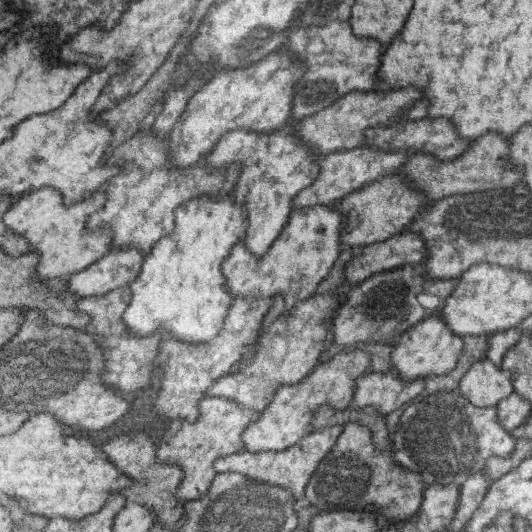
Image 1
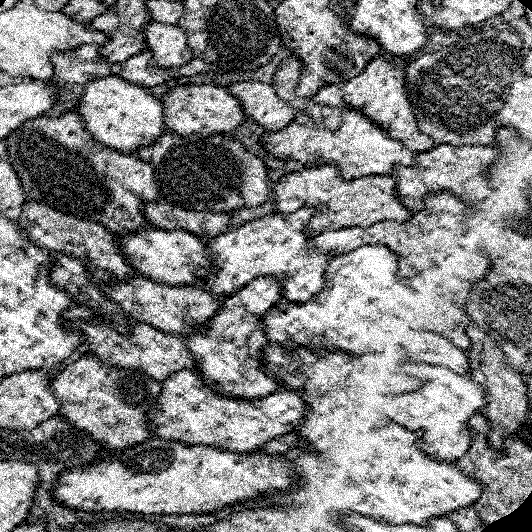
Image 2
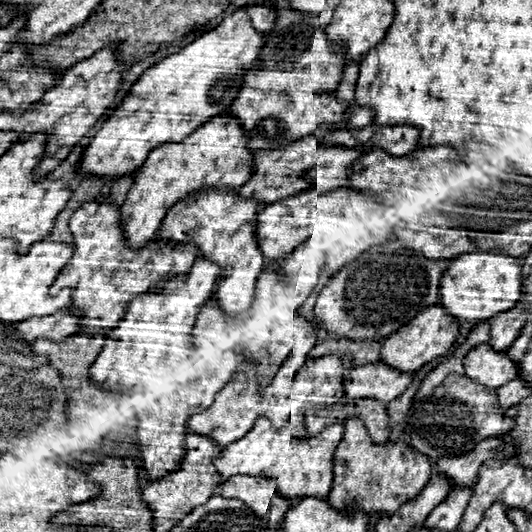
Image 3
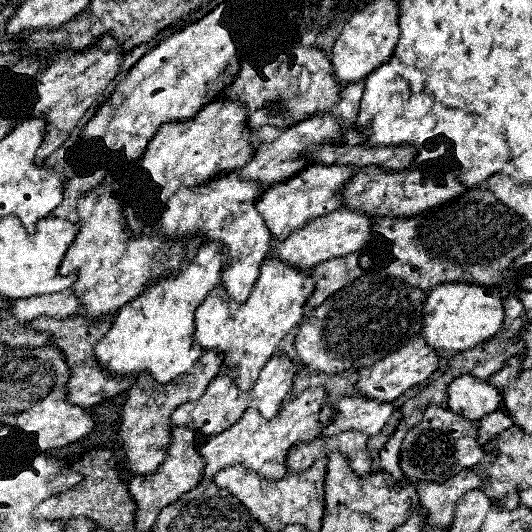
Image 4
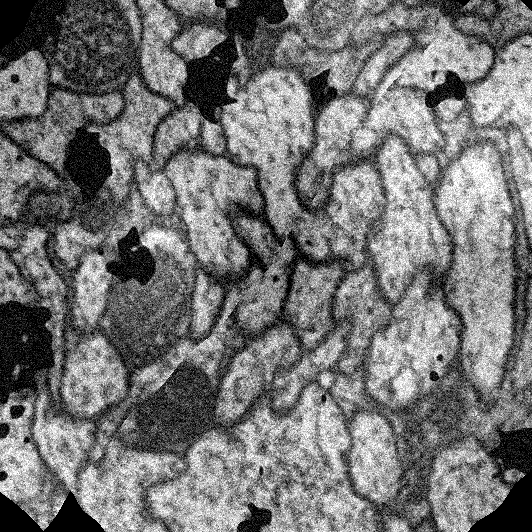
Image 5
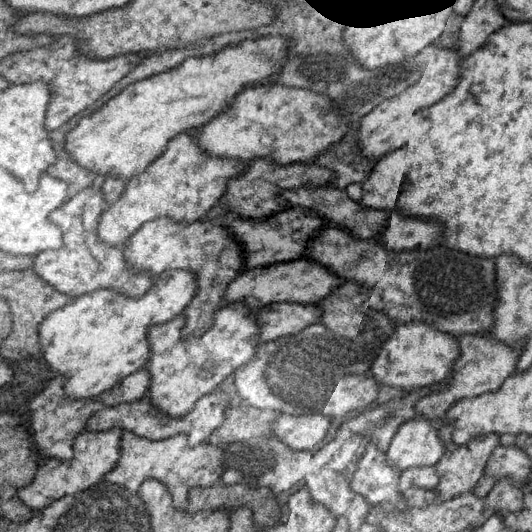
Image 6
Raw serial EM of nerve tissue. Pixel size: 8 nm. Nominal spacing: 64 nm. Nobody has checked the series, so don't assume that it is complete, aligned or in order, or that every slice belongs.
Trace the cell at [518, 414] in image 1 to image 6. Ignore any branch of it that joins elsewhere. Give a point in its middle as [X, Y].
[424, 478]

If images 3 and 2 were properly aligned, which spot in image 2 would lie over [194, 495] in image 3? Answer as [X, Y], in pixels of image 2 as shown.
[455, 158]

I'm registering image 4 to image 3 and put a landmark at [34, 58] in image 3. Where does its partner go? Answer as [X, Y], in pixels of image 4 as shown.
[46, 31]

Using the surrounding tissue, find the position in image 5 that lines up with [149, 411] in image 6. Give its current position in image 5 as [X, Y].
[182, 129]

